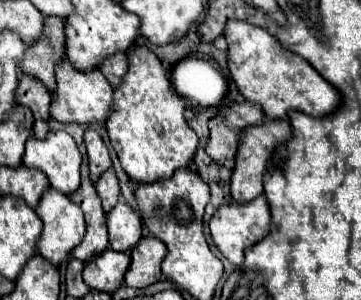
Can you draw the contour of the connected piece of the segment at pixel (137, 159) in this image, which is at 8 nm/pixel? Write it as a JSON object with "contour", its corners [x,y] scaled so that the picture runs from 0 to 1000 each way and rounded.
{"contour":[[[368,153],[357,187],[357,240],[341,280],[319,293],[313,360],[296,393],[296,440],[324,527],[357,600],[380,613],[424,613],[474,593],[490,560],[518,560],[540,527],[551,460],[512,400],[512,340],[485,313],[463,233],[446,200],[396,153]]]}

